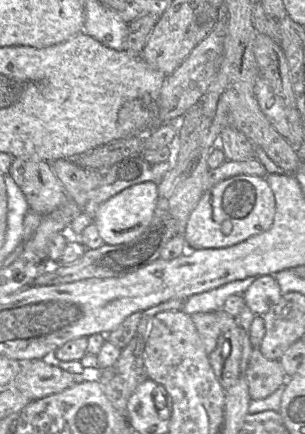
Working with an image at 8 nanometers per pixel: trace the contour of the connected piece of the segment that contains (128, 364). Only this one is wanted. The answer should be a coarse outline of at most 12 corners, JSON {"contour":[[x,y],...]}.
{"contour":[[184,299],[142,311],[117,361],[99,371],[113,407],[126,417],[134,390],[148,379],[144,350],[152,318],[181,311]]}

